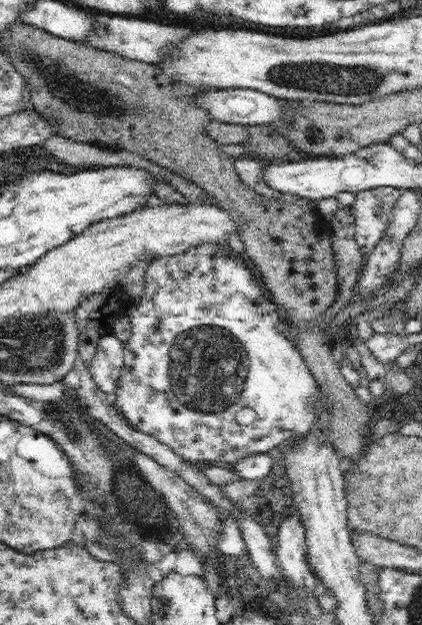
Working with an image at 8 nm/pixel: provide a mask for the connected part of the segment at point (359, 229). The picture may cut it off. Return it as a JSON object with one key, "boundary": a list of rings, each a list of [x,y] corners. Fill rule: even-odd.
{"boundary":[[[393,186],[376,187],[356,194],[352,204],[356,216],[356,239],[363,252],[369,253],[383,236],[387,216],[403,191]]]}

